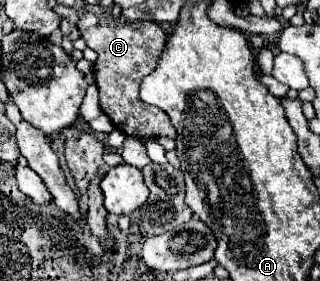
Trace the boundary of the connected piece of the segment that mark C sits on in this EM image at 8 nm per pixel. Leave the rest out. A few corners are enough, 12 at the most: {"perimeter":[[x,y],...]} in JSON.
{"perimeter":[[155,22],[91,26],[101,110],[135,138],[177,138],[139,98],[165,32]]}

